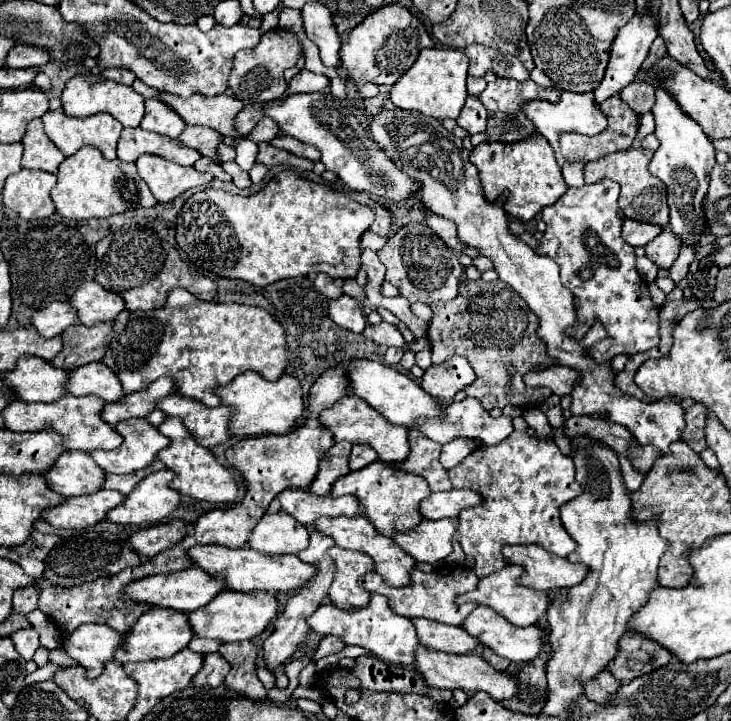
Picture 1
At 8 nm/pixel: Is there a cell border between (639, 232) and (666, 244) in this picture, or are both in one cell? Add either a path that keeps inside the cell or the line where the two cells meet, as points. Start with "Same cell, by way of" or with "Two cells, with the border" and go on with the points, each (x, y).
Two cells, with the border (644, 247), (650, 241), (652, 241), (652, 239), (655, 239), (662, 232), (663, 228)

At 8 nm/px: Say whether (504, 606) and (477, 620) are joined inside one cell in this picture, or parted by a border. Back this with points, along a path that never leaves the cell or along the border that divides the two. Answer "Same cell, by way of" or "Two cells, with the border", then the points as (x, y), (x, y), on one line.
Two cells, with the border (475, 605), (485, 605), (493, 609), (497, 616), (504, 617), (509, 624), (516, 627), (540, 625)

